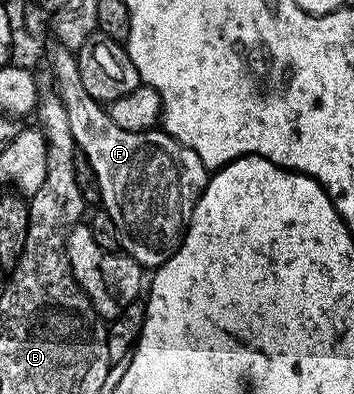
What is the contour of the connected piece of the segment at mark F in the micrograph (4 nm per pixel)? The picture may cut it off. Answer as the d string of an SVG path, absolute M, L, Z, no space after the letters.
M59 43L53 44L47 50L46 57L52 60L52 73L56 76L55 90L66 107L66 115L70 118L70 131L76 140L76 148L85 152L90 167L97 177L98 187L101 191L100 205L118 227L120 236L120 249L127 256L133 257L142 267L158 267L166 263L178 251L184 242L184 232L192 218L196 201L208 186L210 170L182 143L178 143L169 133L159 128L147 129L145 133L126 131L118 127L110 119L107 108L101 102L95 101L82 87L82 75L78 75L76 53Z

